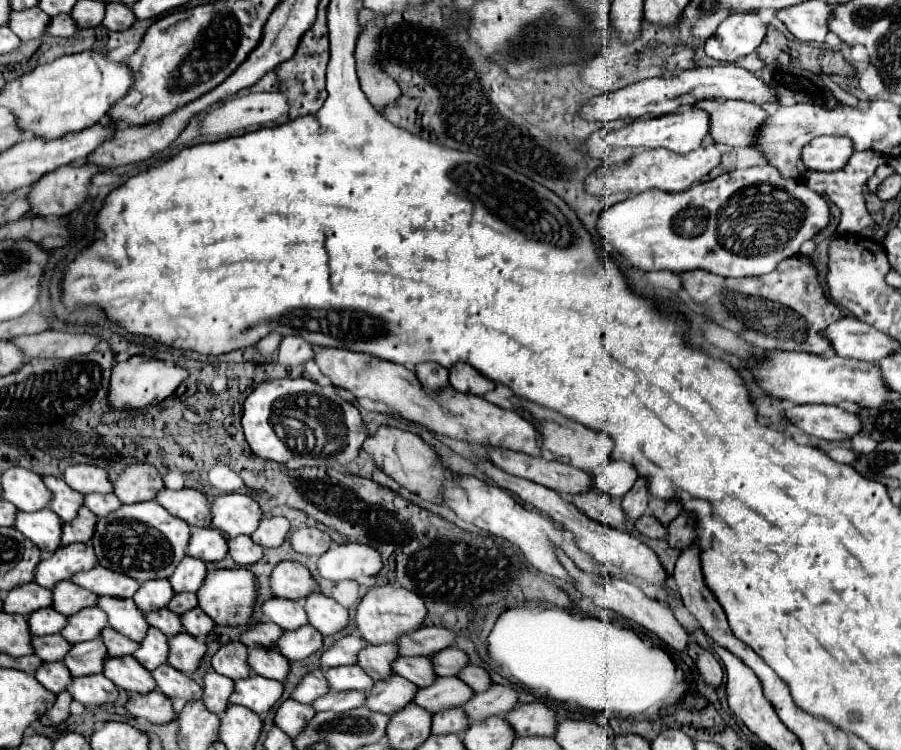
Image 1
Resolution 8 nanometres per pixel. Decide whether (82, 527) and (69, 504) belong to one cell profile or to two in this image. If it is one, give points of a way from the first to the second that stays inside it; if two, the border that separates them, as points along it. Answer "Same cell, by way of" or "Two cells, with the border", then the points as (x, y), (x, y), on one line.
Two cells, with the border (62, 523), (73, 521), (76, 518), (78, 509), (81, 509), (81, 506), (83, 506)

